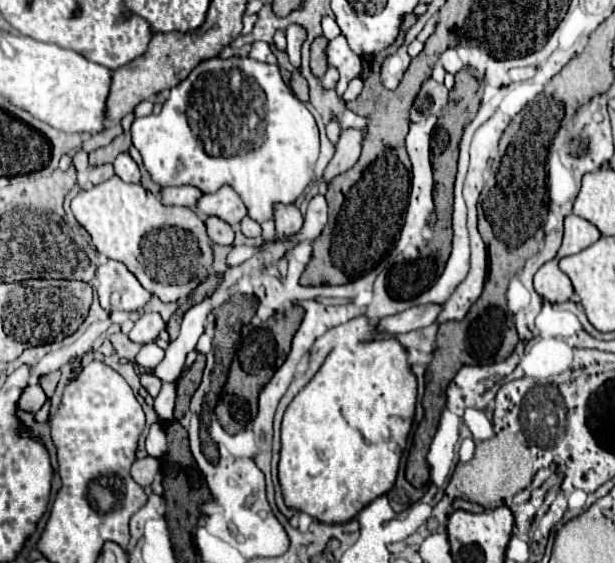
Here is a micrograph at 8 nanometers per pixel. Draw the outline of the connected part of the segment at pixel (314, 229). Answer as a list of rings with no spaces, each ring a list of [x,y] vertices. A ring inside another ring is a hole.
[[[316,194],[308,206],[308,212],[304,216],[304,226],[302,230],[292,238],[296,242],[302,242],[302,240],[314,240],[322,228],[326,226],[326,220],[328,220],[328,206],[326,206],[326,198],[322,194]]]

